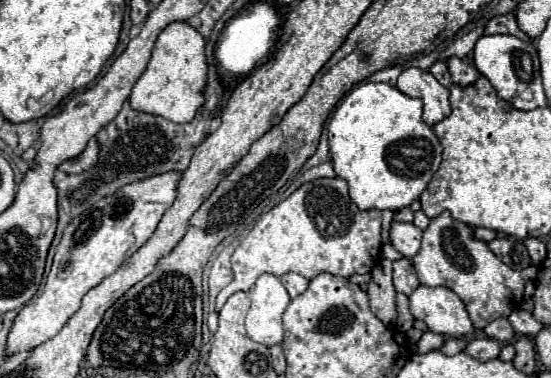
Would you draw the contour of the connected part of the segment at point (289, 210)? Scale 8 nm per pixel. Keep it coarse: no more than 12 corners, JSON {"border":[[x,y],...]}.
{"border":[[342,178],[306,182],[232,254],[216,316],[264,272],[368,274],[382,212]]}

